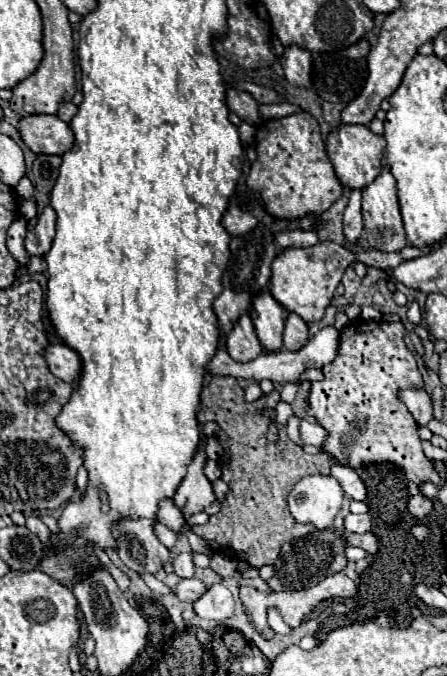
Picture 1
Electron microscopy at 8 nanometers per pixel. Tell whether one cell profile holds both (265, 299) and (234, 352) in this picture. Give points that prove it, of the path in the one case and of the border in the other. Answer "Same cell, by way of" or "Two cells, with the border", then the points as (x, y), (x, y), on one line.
Two cells, with the border (249, 314), (253, 326), (255, 327), (255, 334), (257, 335), (257, 338), (259, 339), (261, 346), (264, 348), (264, 351)

